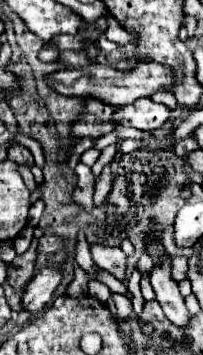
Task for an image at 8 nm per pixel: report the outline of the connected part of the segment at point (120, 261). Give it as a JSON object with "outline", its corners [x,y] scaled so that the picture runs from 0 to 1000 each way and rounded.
{"outline":[[[453,690],[443,713],[463,724],[463,741],[562,775],[581,792],[601,792],[621,780],[621,718],[591,696],[512,696],[512,690]]]}

